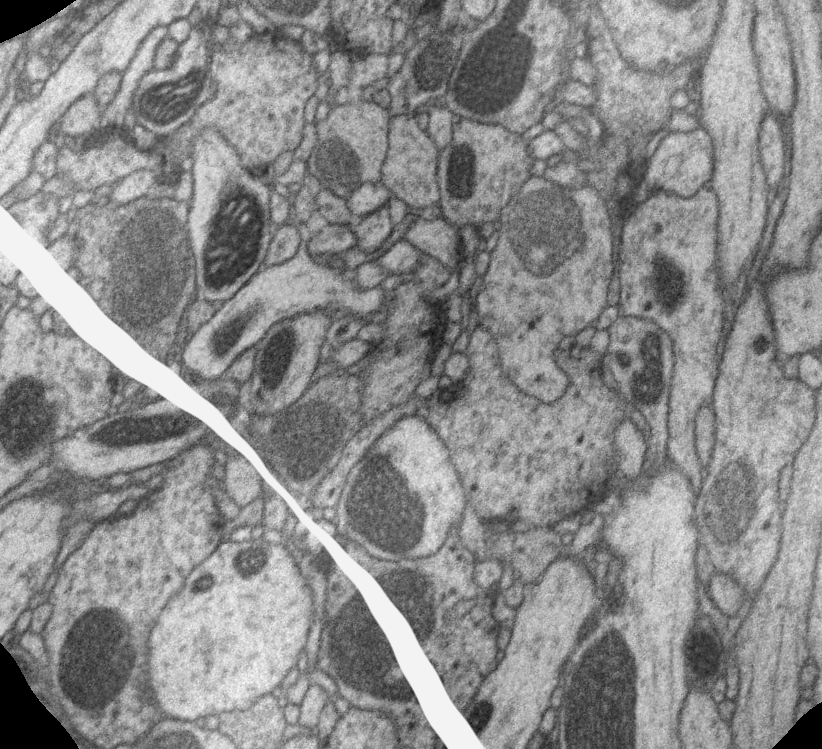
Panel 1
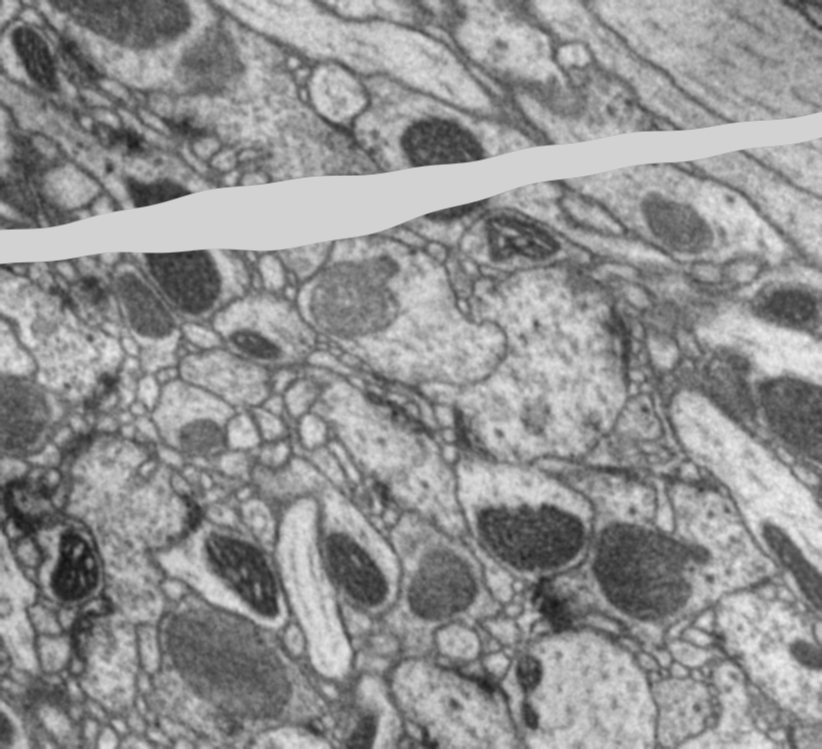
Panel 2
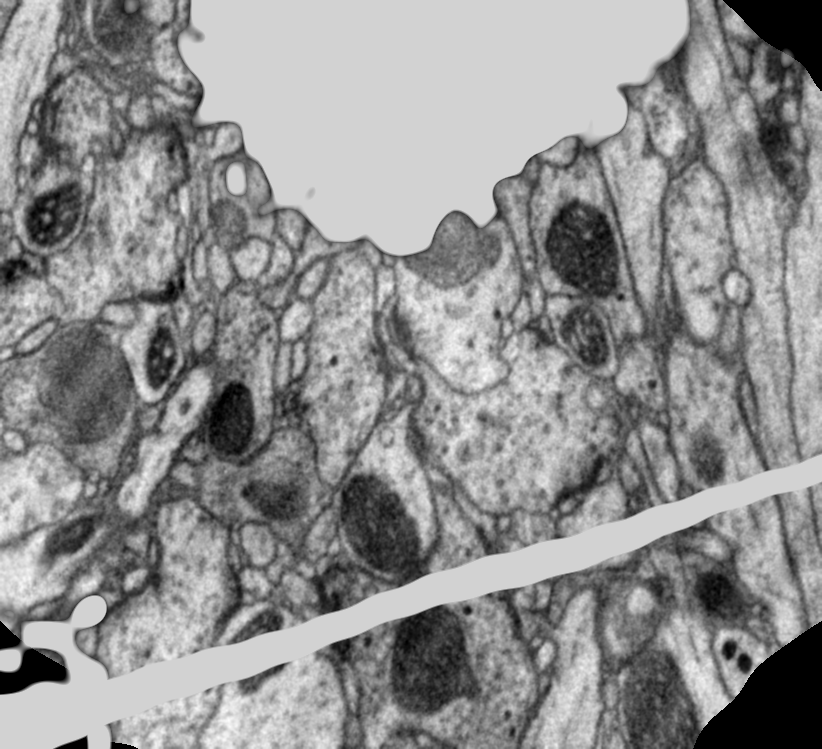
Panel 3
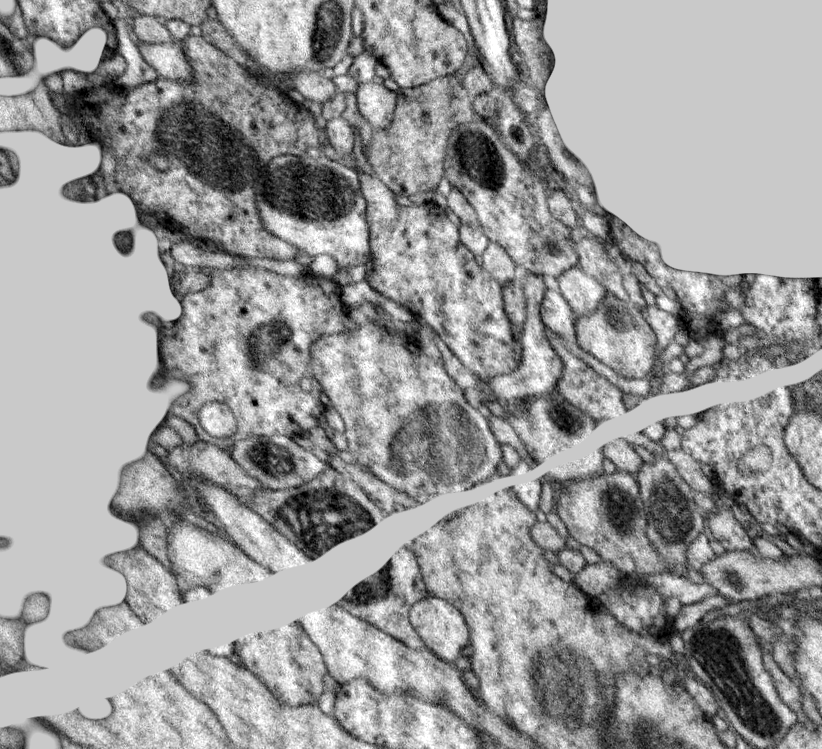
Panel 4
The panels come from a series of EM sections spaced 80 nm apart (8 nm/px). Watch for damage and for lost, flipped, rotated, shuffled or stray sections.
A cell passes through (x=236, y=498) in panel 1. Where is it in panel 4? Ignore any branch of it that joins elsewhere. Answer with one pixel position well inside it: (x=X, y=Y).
(x=376, y=102)

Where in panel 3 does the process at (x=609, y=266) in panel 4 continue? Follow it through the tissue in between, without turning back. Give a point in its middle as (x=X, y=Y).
(x=221, y=275)

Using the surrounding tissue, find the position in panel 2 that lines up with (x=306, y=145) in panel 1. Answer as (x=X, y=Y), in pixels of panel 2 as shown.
(x=175, y=460)

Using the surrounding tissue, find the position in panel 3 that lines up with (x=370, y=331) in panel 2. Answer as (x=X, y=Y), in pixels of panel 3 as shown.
(x=429, y=275)

